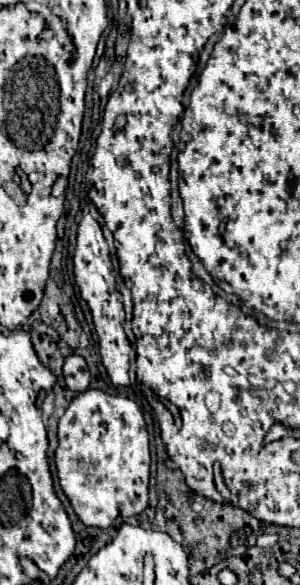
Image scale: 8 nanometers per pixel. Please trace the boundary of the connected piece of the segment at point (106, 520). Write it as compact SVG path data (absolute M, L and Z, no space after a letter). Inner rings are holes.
M88 389L74 397L66 413L58 421L58 447L54 453L60 487L70 499L74 513L86 527L110 527L116 519L128 519L144 513L148 507L150 479L150 443L146 421L138 405L126 397L106 395L98 389Z

